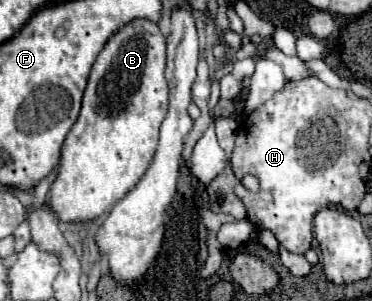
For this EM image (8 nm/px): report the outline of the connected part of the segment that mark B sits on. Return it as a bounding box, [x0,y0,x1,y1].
[47,19,169,223]

